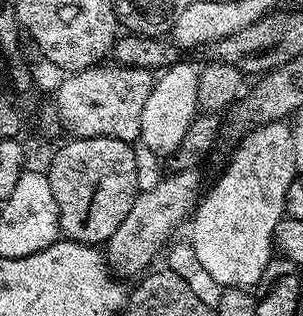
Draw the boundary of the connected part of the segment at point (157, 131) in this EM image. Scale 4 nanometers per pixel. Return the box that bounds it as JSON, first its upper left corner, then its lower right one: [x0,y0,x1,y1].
[140,62,199,158]

